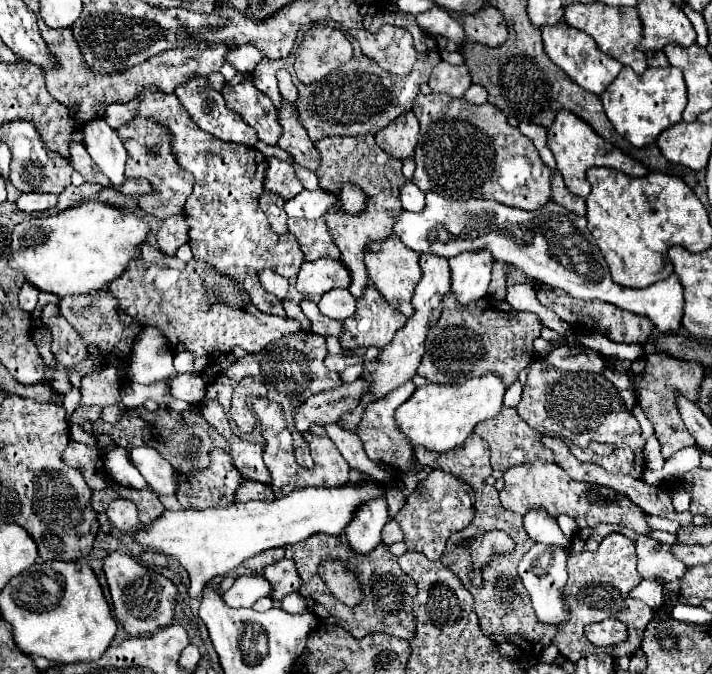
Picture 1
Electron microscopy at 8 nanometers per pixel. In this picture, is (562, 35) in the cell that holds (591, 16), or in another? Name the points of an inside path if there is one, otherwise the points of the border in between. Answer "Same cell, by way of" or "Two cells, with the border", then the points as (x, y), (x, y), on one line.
Two cells, with the border (563, 21), (565, 24), (577, 28), (577, 30), (586, 32), (595, 40), (601, 52), (608, 54), (611, 58), (615, 58), (624, 67)

